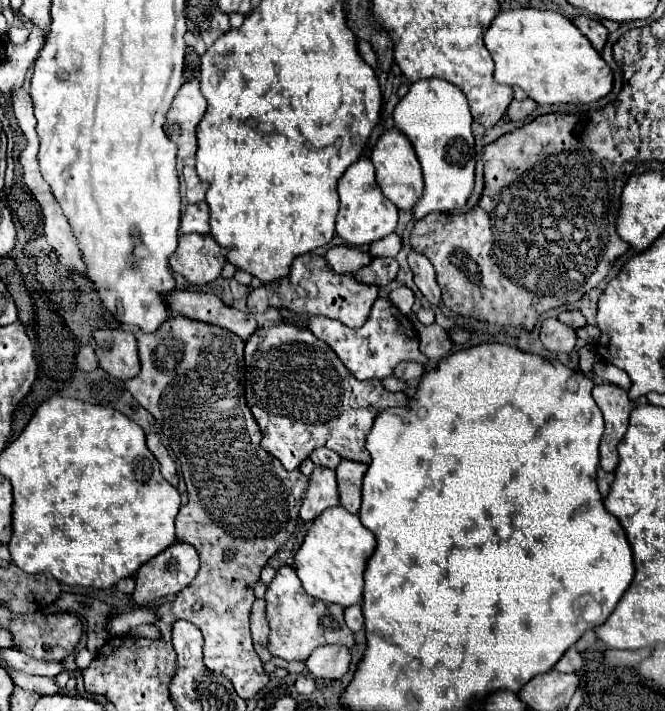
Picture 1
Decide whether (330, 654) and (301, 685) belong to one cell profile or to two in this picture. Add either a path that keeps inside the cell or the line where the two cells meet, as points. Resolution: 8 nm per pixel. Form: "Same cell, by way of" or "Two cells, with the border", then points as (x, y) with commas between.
Two cells, with the border (307, 673), (311, 674), (319, 682)

